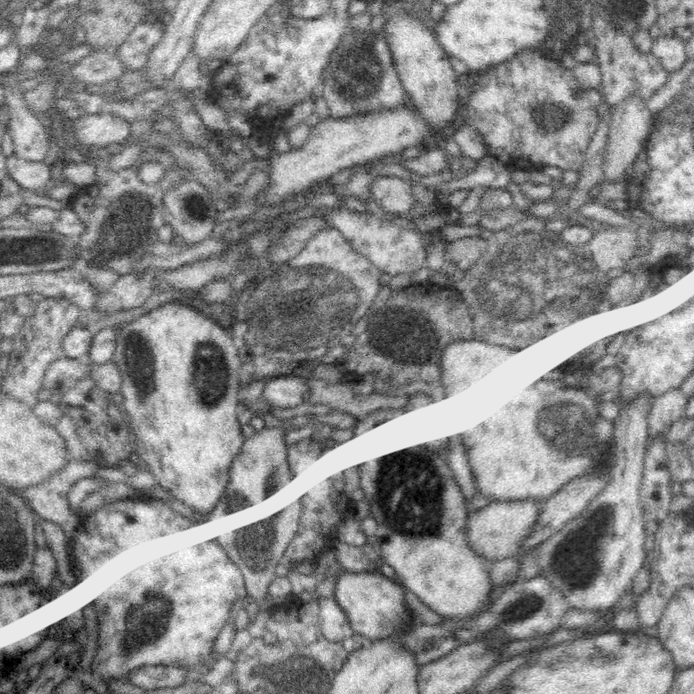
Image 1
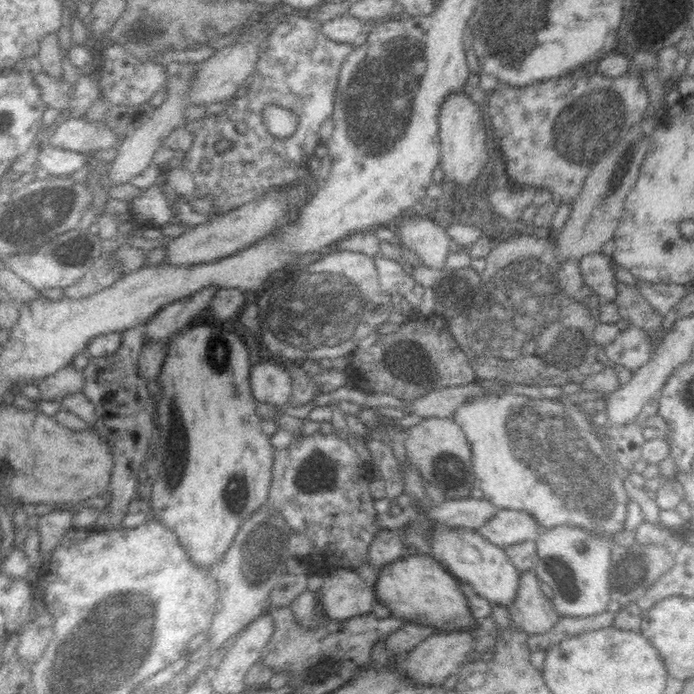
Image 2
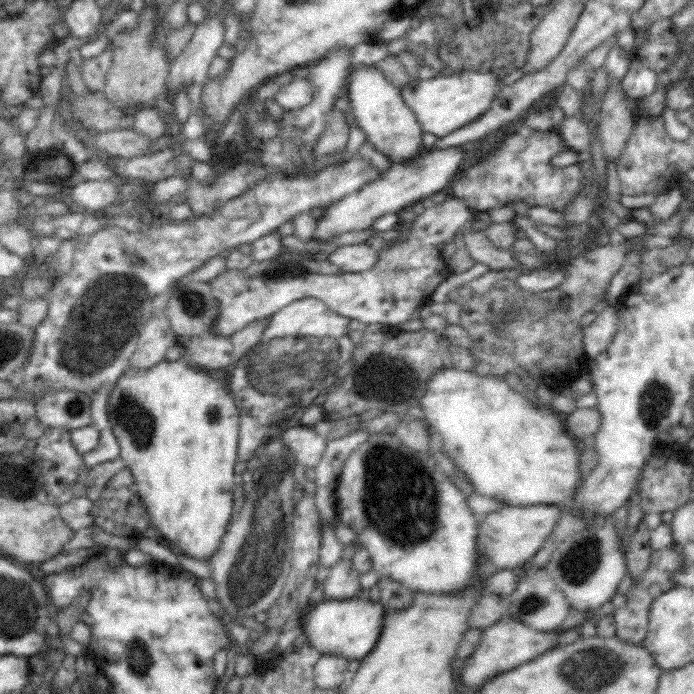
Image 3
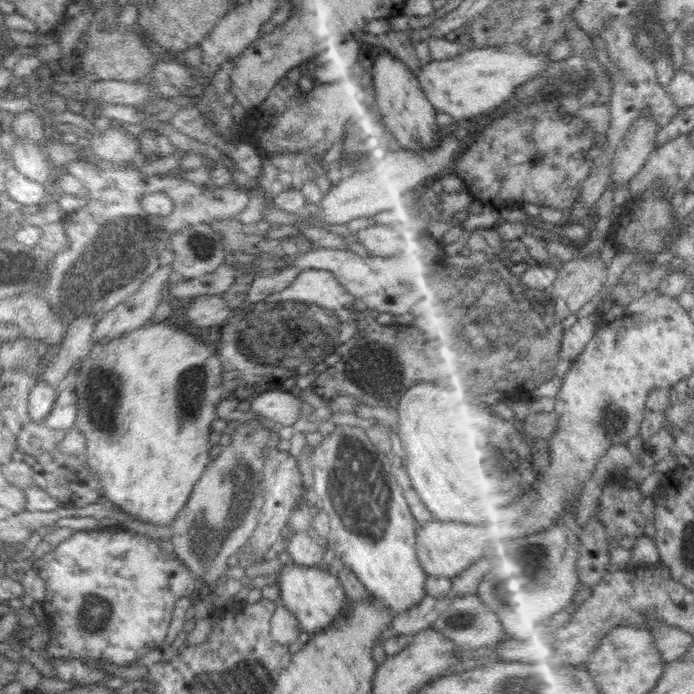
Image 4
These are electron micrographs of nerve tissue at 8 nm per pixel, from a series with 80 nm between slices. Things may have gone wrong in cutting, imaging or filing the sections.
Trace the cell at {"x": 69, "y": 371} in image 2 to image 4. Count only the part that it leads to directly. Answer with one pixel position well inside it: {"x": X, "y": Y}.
{"x": 34, "y": 441}

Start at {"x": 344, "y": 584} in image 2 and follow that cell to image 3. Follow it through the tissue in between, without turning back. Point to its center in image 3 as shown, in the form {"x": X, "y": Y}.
{"x": 330, "y": 673}

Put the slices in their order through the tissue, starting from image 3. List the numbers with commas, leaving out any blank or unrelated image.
3, 4, 1, 2

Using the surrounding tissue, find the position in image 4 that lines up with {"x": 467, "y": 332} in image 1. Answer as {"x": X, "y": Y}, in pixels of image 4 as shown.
{"x": 435, "y": 381}

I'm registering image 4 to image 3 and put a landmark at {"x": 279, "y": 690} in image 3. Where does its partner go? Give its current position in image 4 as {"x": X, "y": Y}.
{"x": 236, "y": 635}

